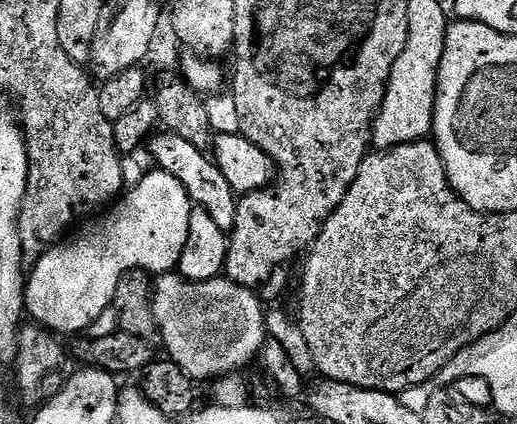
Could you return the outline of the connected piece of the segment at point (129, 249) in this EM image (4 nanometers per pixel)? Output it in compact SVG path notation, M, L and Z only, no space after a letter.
M159 169L149 170L138 184L123 192L122 198L115 206L99 216L101 219L97 223L85 222L79 230L72 233L77 235L69 234L63 241L53 243L35 260L33 267L36 268L33 271L31 268L24 288L27 314L31 318L33 315L36 318L33 320L39 326L61 336L75 336L77 333L87 332L89 325L98 317L102 317L107 307L113 306L118 281L122 281L127 271L147 269L153 276L159 277L179 268L182 249L190 233L190 213L193 206L192 199L186 189L182 189L182 181L178 181L178 177L170 177L170 173Z

